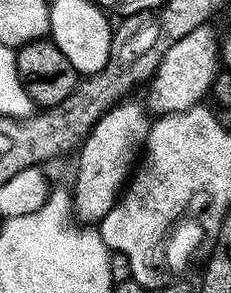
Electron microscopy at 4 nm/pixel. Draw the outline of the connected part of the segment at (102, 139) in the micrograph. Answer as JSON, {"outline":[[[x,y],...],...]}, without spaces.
{"outline":[[[125,100],[111,106],[98,124],[79,143],[76,158],[76,183],[70,186],[75,217],[84,224],[96,224],[105,218],[120,200],[122,191],[148,141],[150,111],[143,101]]]}

